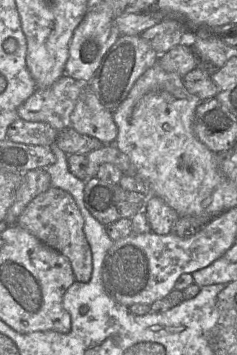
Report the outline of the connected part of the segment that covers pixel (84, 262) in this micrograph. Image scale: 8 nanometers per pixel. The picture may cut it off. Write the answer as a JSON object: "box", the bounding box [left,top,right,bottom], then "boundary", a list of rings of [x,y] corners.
{"box":[16,187,92,283],"boundary":[[[50,187],[26,206],[16,225],[66,256],[71,263],[76,281],[87,283],[90,280],[92,274],[91,248],[84,233],[83,216],[70,193],[57,187]]]}

